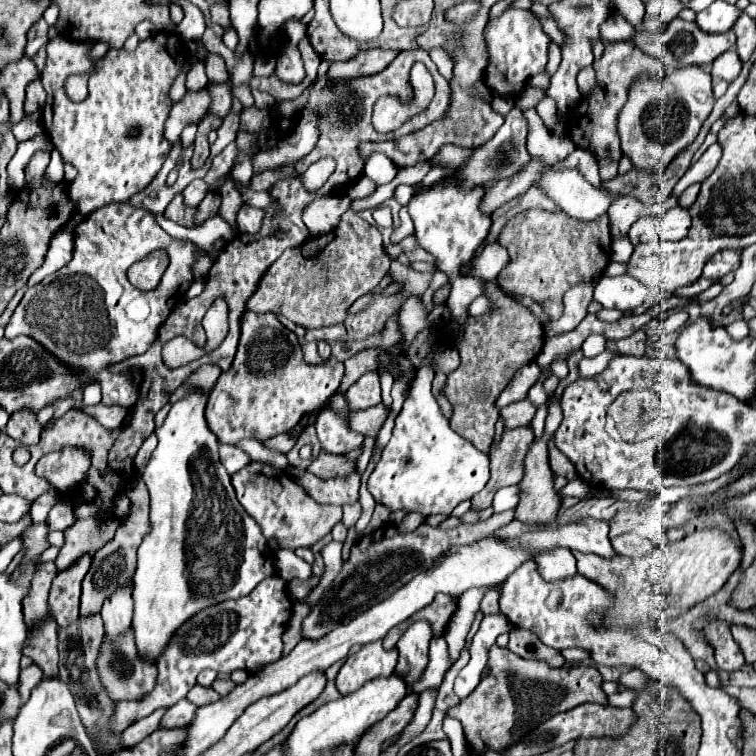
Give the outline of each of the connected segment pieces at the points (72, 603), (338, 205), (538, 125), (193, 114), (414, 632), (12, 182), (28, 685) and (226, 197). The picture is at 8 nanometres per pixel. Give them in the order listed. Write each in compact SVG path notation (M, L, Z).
M93 553L81 555L69 569L59 571L51 583L47 603L49 615L58 627L67 627L79 619L81 581L91 567L91 559L93 559Z
M319 195L309 203L309 207L303 209L303 223L311 231L311 235L323 235L327 231L333 231L341 219L341 215L349 209L351 197L329 197Z
M525 109L523 117L527 119L527 125L529 125L527 151L529 151L529 155L541 157L545 161L545 165L553 165L555 161L565 159L575 149L573 141L553 141L553 137L545 129L543 121L537 119L535 109Z
M207 87L199 89L199 91L187 91L185 97L175 103L175 107L171 109L171 115L167 119L167 127L165 127L165 137L175 145L181 141L181 131L187 125L197 125L205 113L209 111L211 105L211 95L207 91Z
M427 621L413 623L405 635L399 639L399 663L395 669L395 675L399 675L405 685L407 693L413 693L413 685L419 681L423 671L429 663L429 641L431 641L431 627Z
M37 135L37 137L18 145L16 154L7 167L7 183L15 193L21 193L25 189L25 167L29 163L31 155L41 149L51 149L51 143L45 135Z
M33 663L33 665L29 665L29 667L25 667L21 671L21 679L19 681L21 681L21 685L19 685L21 705L25 705L27 699L29 699L29 695L31 695L31 691L43 681L43 671L39 667L35 667L35 663Z
M229 179L223 187L221 187L221 207L219 207L219 217L223 217L231 227L237 229L237 211L243 205L243 199L239 195L239 191L233 187L233 181Z

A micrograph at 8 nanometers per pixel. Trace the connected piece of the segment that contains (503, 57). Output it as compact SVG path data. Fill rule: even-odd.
M507 9L501 17L491 21L489 27L485 27L485 39L489 45L489 67L485 81L497 95L515 97L525 87L529 77L545 69L551 37L543 31L539 19L531 11Z

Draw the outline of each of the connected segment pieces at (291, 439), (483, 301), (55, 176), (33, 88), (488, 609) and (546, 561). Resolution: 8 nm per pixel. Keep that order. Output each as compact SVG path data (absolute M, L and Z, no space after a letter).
M281 433L281 435L275 435L275 437L267 439L265 443L267 443L267 447L275 447L277 451L287 453L287 451L291 451L295 447L297 435L293 435L293 433Z
M485 296L478 297L471 303L468 309L468 315L477 317L480 315L488 314L492 311L492 305L489 299Z
M57 151L51 153L51 163L47 167L47 173L45 173L45 181L47 183L59 183L63 179L63 161L61 161L61 155Z
M29 85L27 87L27 99L25 99L25 113L31 115L35 111L41 111L45 105L47 93L43 89L43 85Z
M489 591L483 601L481 601L481 611L483 615L497 615L499 611L499 603L497 603L497 591Z
M553 547L545 551L535 551L531 559L537 563L539 573L545 581L563 581L577 575L575 557L569 549Z

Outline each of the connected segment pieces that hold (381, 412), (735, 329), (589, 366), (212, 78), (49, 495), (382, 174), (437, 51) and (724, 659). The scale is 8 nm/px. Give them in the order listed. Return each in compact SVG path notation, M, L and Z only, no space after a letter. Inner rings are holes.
M379 403L367 411L359 411L351 415L351 427L355 427L355 431L363 431L369 437L377 437L379 429L383 427L389 415L391 415L391 407L385 407L383 403Z
M743 319L737 320L727 325L725 328L729 335L735 340L744 339L745 337L748 336L750 331L748 323Z
M607 349L607 351L603 351L603 353L597 355L597 357L581 359L581 363L579 363L579 377L591 377L591 375L597 375L597 373L605 371L611 357L617 357L617 351Z
M209 53L207 59L205 59L205 69L207 69L207 77L209 77L209 83L223 83L229 79L229 73L227 73L227 65L223 61L221 55L215 55L215 53Z
M51 489L51 491L43 493L43 497L39 497L37 501L33 501L33 505L31 505L31 517L33 517L33 523L35 523L35 525L45 523L47 515L49 515L51 507L57 503L57 499L59 499L57 491Z
M375 153L375 155L371 157L371 161L365 163L363 173L365 173L371 181L375 181L377 185L383 185L383 183L391 183L391 181L395 179L397 169L395 169L395 165L393 165L383 153L381 153L381 155Z
M433 48L429 51L432 61L437 65L439 73L449 81L453 75L453 62L448 54L441 48Z
M711 621L703 627L703 635L707 639L707 643L713 647L715 651L715 663L719 669L723 671L737 671L745 665L743 653L739 651L737 643L731 637L731 631L727 627L727 623L723 621Z

